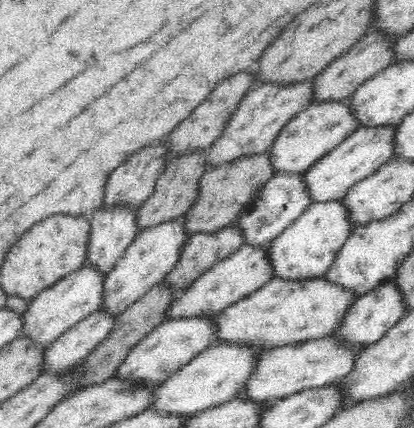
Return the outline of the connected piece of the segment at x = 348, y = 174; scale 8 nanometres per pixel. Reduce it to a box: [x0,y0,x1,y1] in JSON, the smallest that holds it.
[303,126,395,203]

